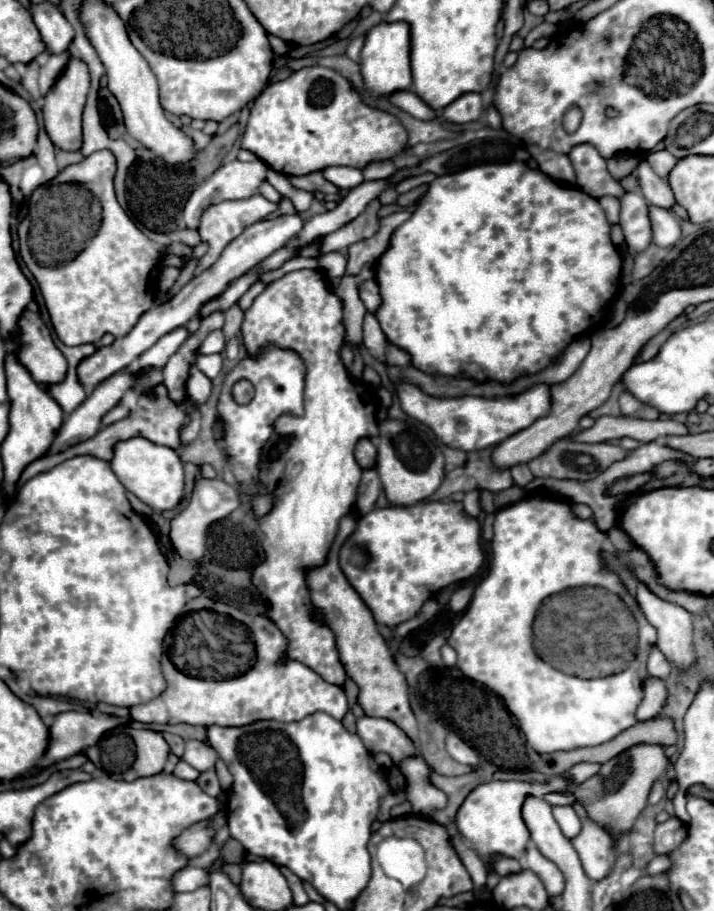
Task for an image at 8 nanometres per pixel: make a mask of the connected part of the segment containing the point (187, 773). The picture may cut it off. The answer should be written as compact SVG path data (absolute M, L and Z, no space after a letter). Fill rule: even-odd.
M183 760L177 762L177 766L173 768L171 774L177 776L177 778L181 778L181 780L197 780L197 778L199 778L199 772L197 772L195 768L191 768L191 766L189 766L187 762L183 762Z

